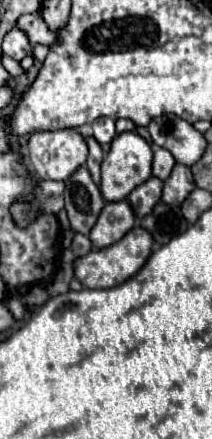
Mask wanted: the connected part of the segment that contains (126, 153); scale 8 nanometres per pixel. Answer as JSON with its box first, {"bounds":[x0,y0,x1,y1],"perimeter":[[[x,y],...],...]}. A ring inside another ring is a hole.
{"bounds":[101,133,153,203],"perimeter":[[[121,133],[119,137],[115,137],[111,141],[111,151],[109,155],[103,159],[101,163],[101,195],[107,203],[115,203],[115,201],[125,201],[127,195],[143,185],[149,177],[151,177],[151,159],[153,159],[153,151],[149,147],[149,143],[139,137],[137,133]]]}

